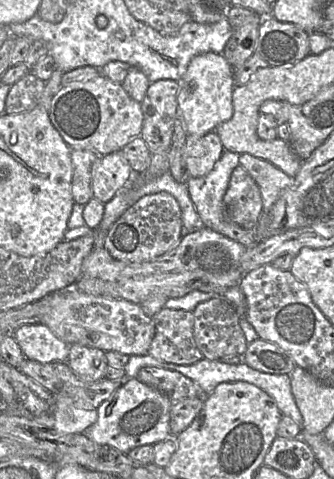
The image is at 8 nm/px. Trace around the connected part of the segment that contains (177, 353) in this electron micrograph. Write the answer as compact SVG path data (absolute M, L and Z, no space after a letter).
M164 307L152 319L155 335L147 355L177 365L191 365L203 358L194 340L191 311Z

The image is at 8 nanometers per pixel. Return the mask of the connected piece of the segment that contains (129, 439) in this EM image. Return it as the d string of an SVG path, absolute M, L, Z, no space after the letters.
M126 378L110 398L97 408L97 420L86 435L95 444L128 454L143 445L155 445L171 437L169 421L173 402L157 389L136 378Z

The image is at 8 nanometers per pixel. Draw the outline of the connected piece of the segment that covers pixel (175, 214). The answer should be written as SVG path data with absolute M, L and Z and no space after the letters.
M168 192L145 195L130 206L104 233L103 247L116 260L142 263L170 251L183 236L181 210Z

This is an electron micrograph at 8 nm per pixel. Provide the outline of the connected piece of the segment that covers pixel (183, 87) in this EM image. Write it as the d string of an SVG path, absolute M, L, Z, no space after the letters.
M214 52L195 56L180 81L177 106L188 136L201 137L228 121L233 115L232 93L235 87L233 69L225 57Z

